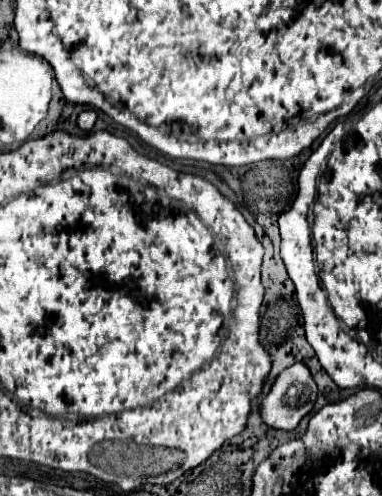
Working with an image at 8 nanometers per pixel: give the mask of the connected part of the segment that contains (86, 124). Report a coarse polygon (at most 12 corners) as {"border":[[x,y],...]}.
{"border":[[83,111],[77,119],[81,131],[91,131],[95,125],[95,111]]}

